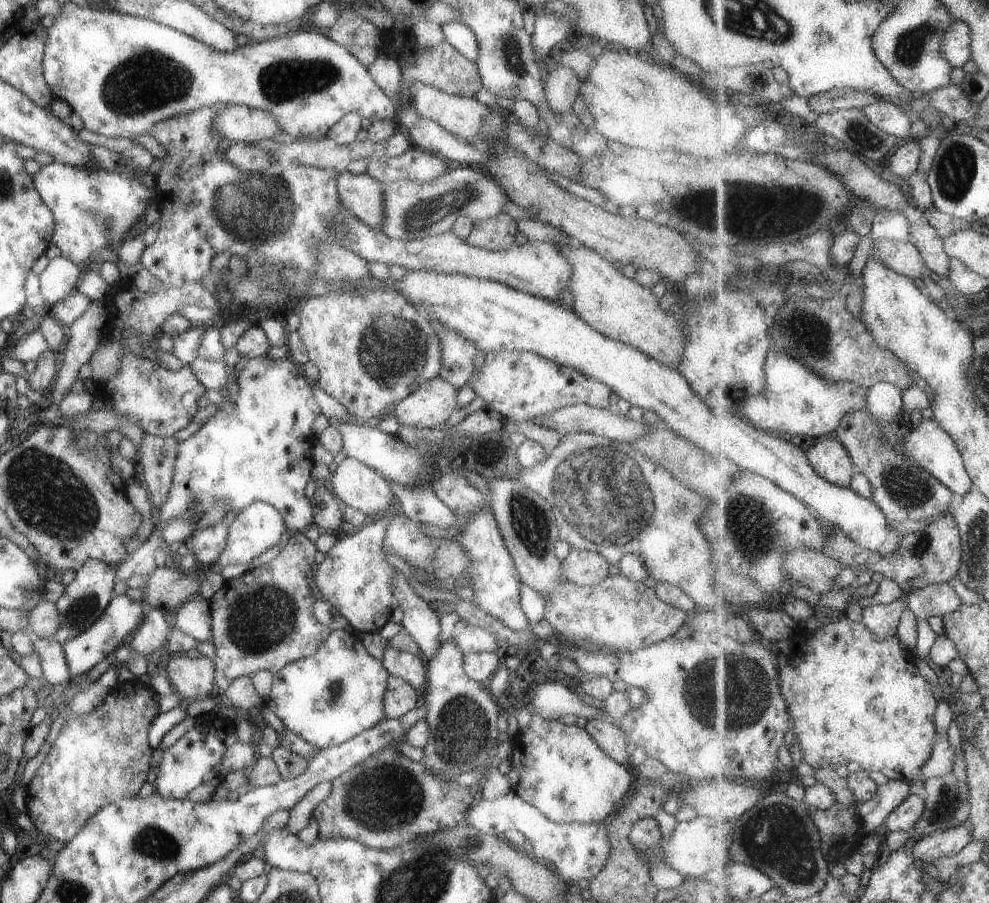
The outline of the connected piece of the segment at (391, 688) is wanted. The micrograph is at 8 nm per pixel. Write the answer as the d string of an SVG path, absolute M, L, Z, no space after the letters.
M389 675L382 700L382 713L385 719L399 718L417 703L415 689L400 678Z

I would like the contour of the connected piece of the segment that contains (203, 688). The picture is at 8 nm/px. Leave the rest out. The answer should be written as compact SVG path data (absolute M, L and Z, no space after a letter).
M172 655L167 661L166 672L172 690L184 698L207 697L214 680L212 662L207 657Z

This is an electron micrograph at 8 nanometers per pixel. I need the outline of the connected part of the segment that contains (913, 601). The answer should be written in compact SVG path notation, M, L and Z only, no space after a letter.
M947 581L917 589L910 592L904 599L910 615L923 619L944 617L946 614L959 610L959 607L963 605L955 588L949 586Z

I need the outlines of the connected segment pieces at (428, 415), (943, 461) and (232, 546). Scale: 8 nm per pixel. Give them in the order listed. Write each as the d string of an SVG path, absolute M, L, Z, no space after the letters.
M434 376L396 402L392 416L399 425L441 426L455 412L456 394L456 388Z
M935 418L922 419L921 423L914 430L911 428L906 438L900 441L900 445L911 459L920 464L921 468L930 472L933 477L940 480L955 494L958 493L962 497L966 497L973 490L972 476L969 476L956 441Z
M253 501L242 508L227 527L225 544L214 562L215 566L224 567L235 563L249 562L268 548L277 545L279 536L285 532L285 528L281 513L277 512L273 505L263 501Z

